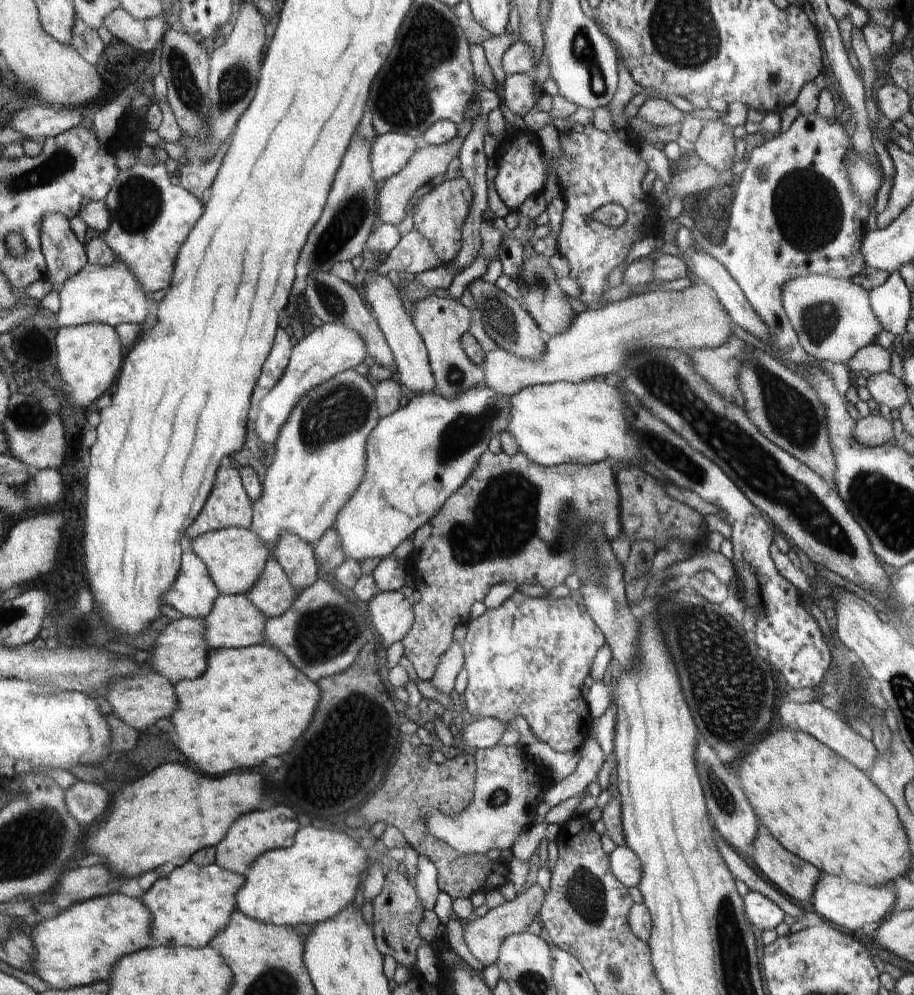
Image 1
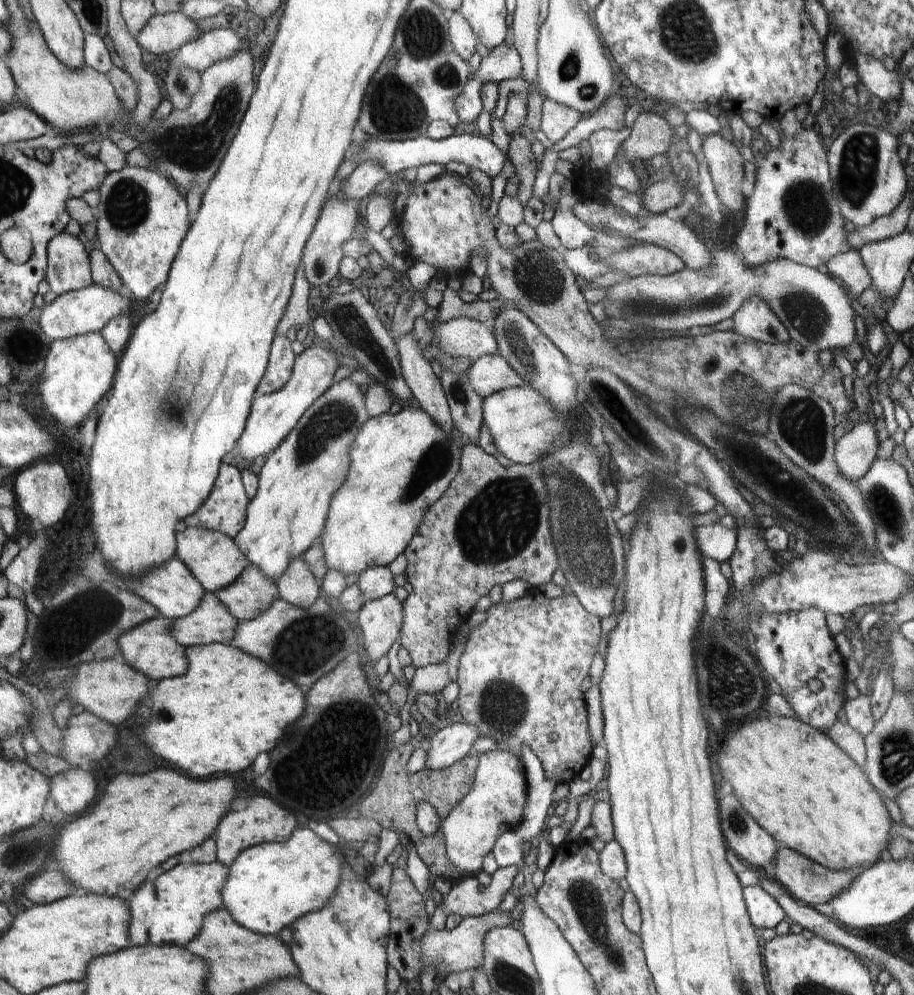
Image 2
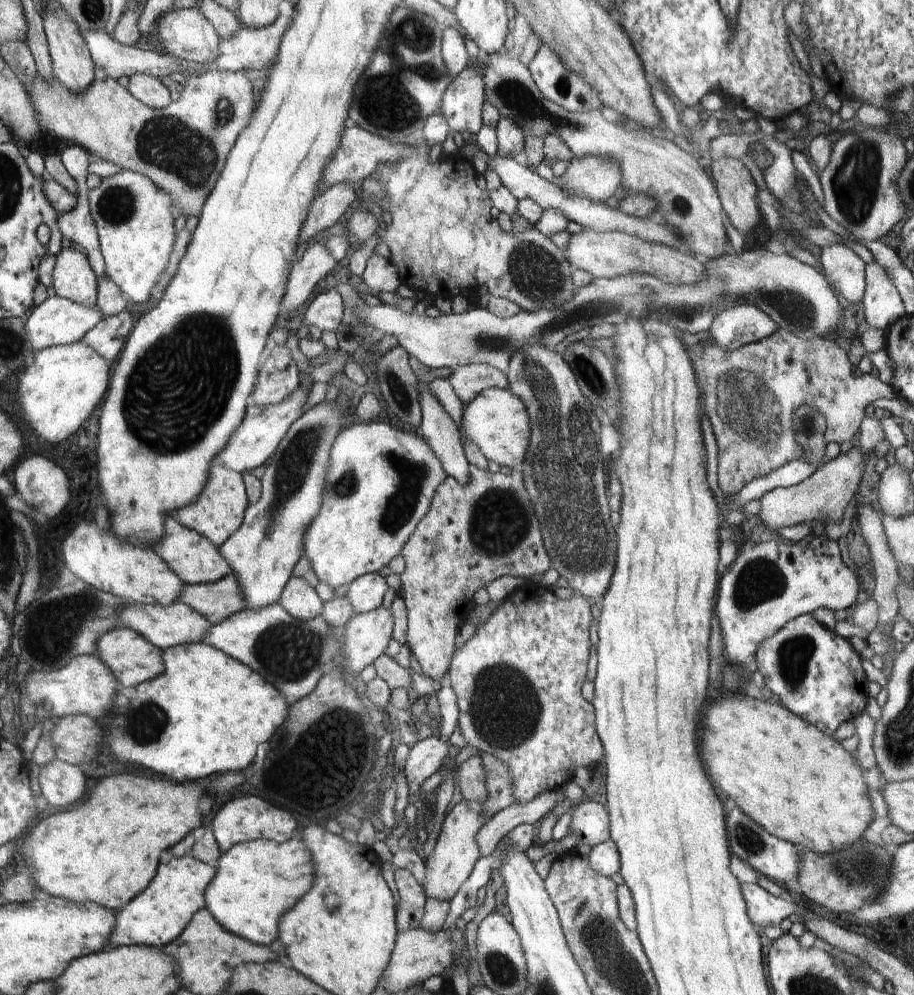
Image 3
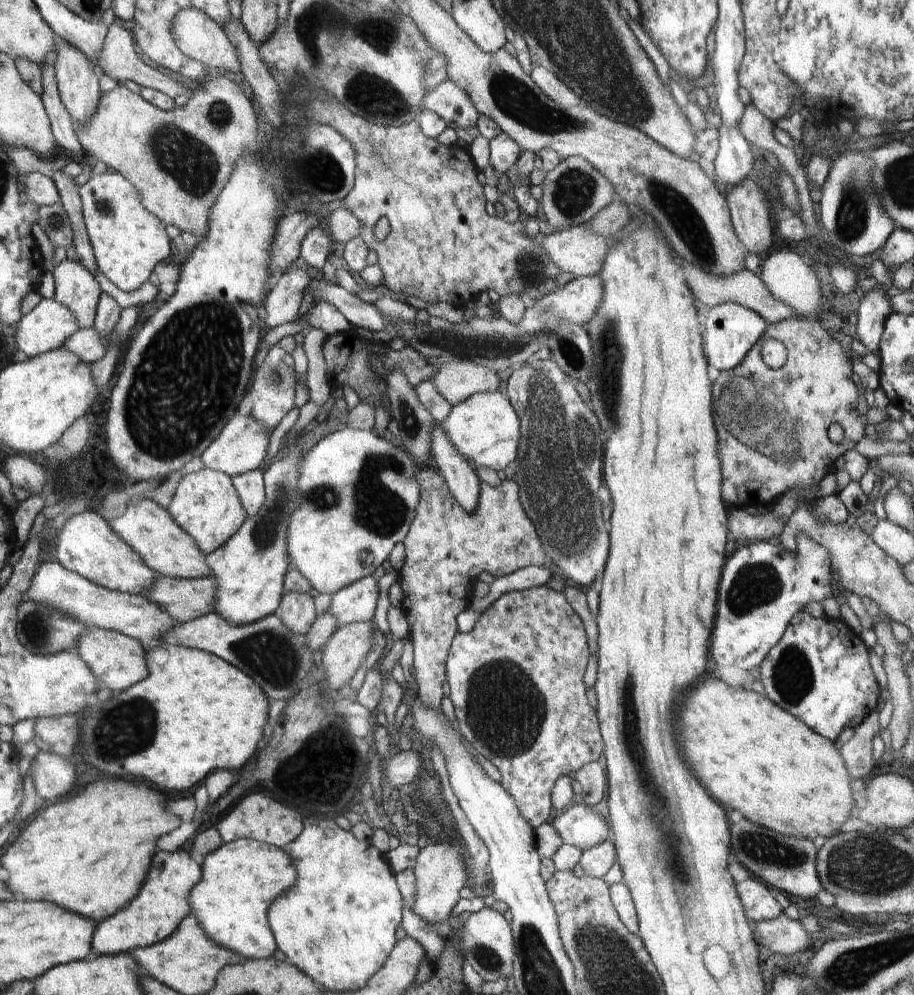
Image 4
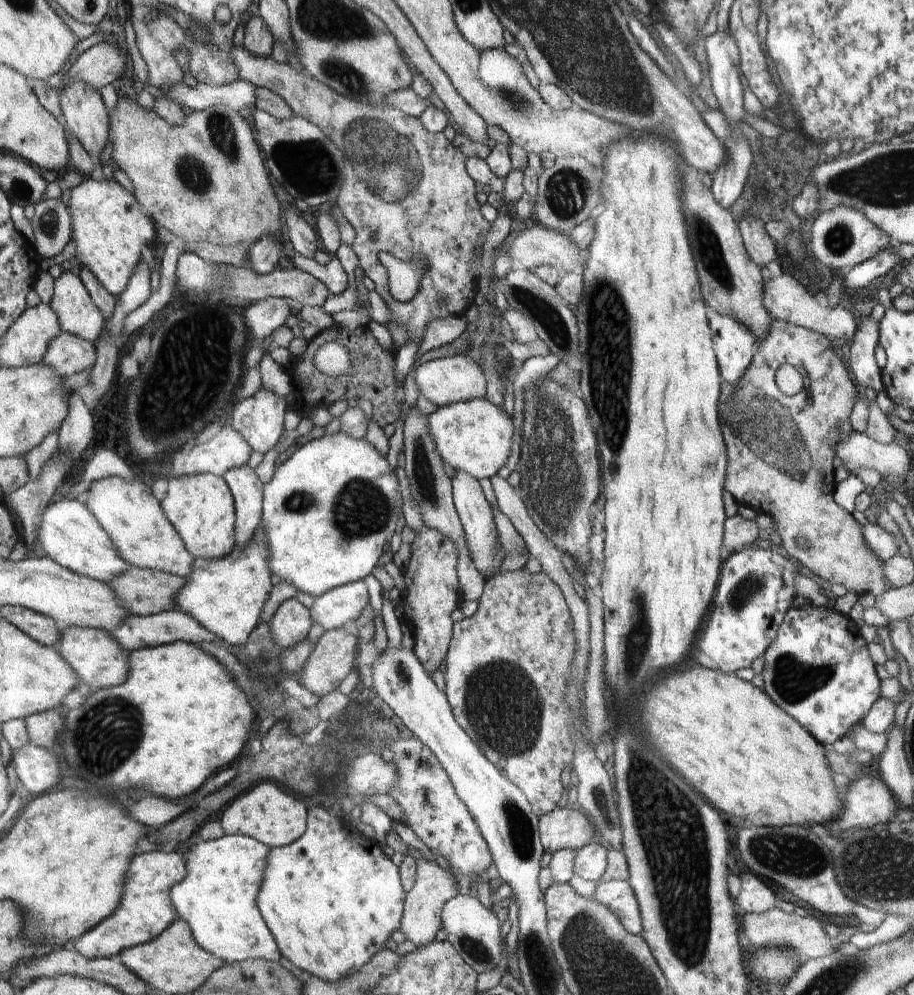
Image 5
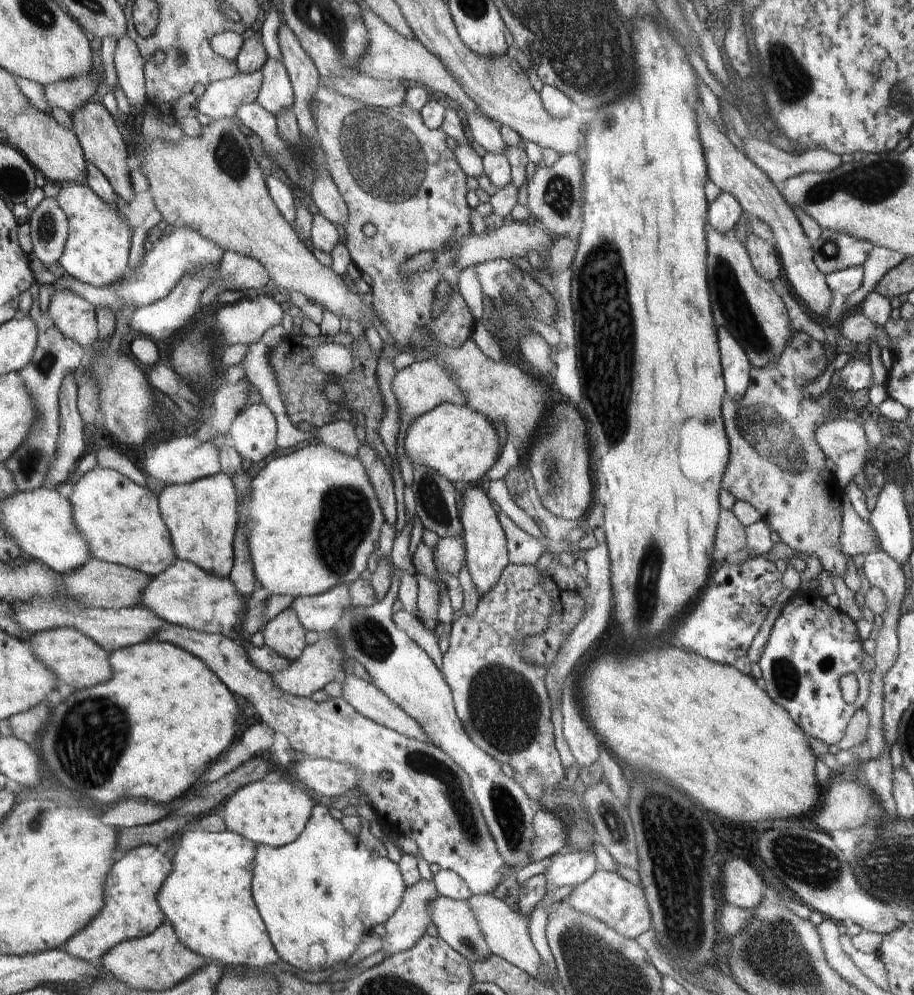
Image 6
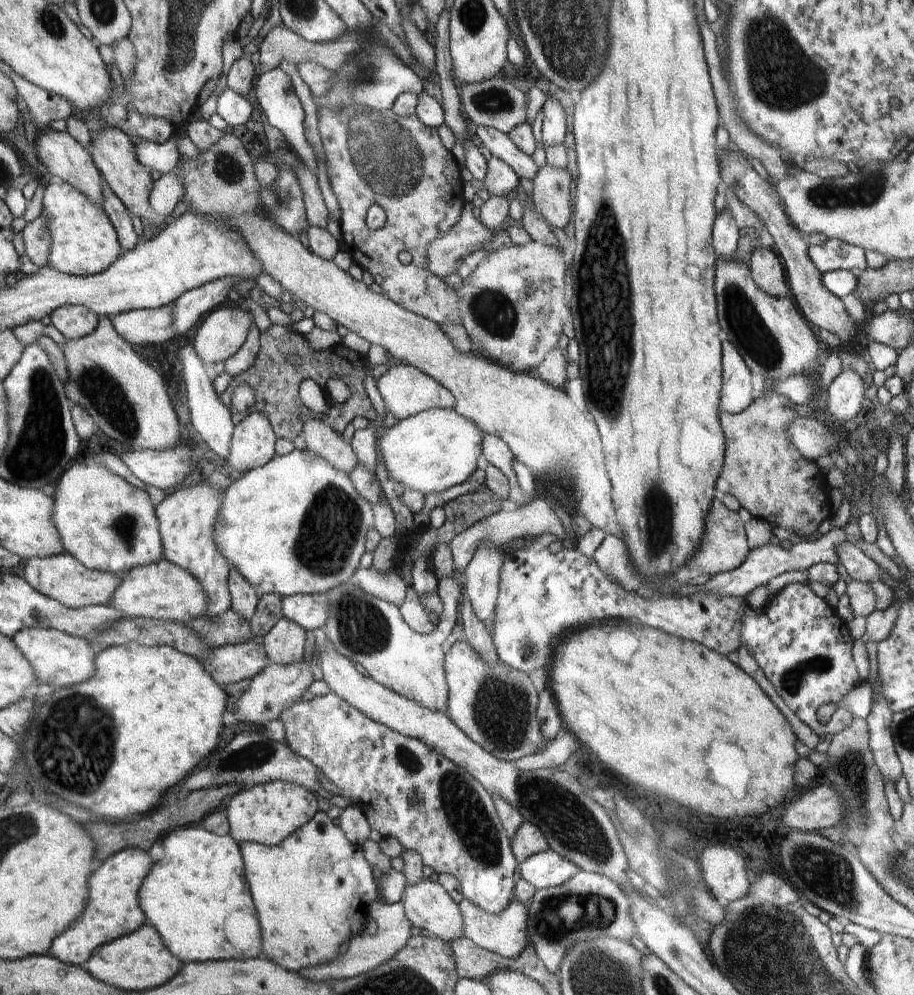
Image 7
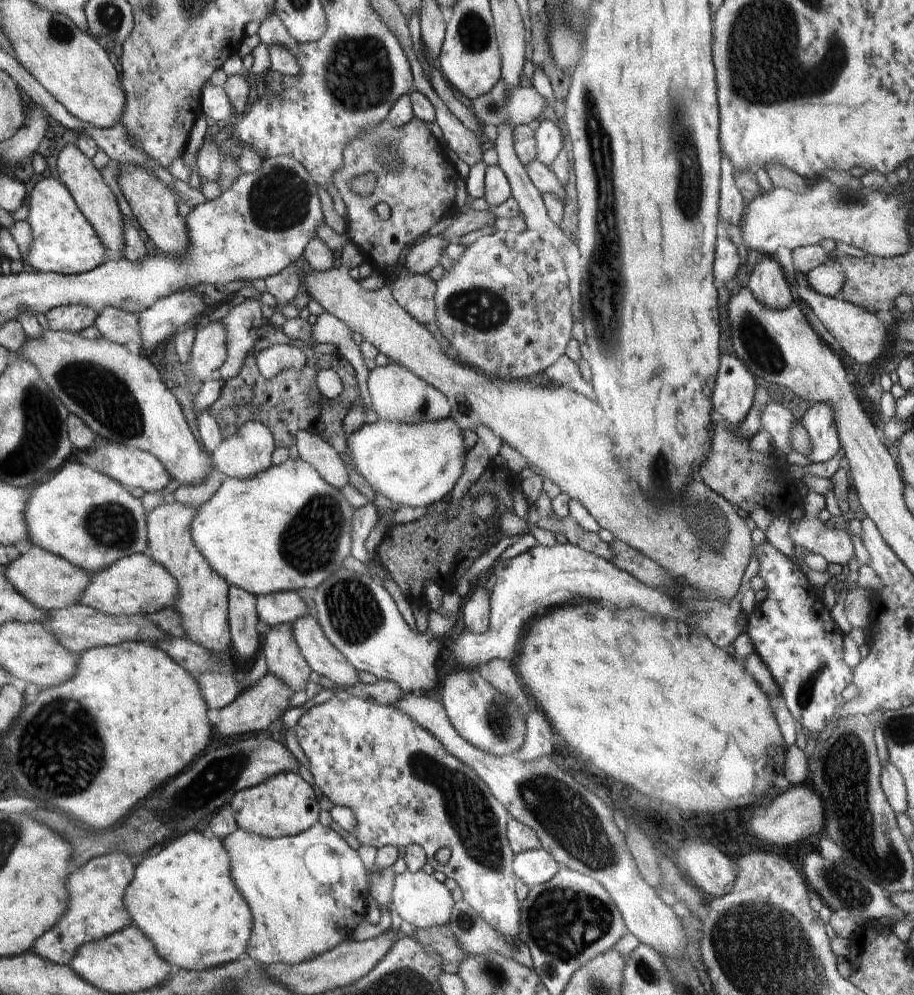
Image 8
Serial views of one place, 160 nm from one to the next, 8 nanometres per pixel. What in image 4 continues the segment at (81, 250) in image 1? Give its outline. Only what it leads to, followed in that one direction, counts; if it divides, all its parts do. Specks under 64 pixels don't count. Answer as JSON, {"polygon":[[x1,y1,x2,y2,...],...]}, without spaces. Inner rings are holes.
{"polygon":[[66,257,59,262,51,272,55,280,56,302,63,304,74,315,75,321,80,329,89,329,95,326,95,314,101,293,98,281,95,276,78,261,73,261]]}

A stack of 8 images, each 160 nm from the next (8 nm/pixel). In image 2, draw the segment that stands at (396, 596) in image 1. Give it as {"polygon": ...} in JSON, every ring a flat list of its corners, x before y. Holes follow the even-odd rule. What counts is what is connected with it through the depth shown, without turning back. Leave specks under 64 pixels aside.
{"polygon":[[394,594,367,601,358,612,362,637,361,649,372,662,387,656,394,642,399,641,404,612]]}

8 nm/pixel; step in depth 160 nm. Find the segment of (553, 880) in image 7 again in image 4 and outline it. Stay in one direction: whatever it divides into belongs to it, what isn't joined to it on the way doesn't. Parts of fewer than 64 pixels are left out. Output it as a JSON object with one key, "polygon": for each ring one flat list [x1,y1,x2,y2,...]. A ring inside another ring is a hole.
{"polygon":[[604,841,592,848,586,849,579,858,578,871,593,877,603,877,614,863,617,854,612,841]]}

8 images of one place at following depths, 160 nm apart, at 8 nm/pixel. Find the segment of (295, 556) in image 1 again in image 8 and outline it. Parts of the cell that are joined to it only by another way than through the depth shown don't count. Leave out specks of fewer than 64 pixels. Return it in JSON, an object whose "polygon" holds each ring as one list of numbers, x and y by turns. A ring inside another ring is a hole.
{"polygon":[[291,624,274,625,262,645,267,669,294,692,305,690,312,669,295,641]]}

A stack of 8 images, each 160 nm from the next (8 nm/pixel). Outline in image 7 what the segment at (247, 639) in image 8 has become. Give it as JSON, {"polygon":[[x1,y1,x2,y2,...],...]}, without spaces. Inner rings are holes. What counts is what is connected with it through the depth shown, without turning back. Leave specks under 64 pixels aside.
{"polygon":[[232,567,229,570,228,590,231,596,231,607,247,623,256,610,259,596,254,587]]}

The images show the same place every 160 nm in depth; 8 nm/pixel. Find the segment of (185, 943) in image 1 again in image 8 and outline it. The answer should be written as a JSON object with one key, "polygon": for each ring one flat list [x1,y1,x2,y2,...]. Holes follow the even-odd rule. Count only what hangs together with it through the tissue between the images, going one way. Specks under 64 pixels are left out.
{"polygon":[[125,852,90,859,83,867,71,869,67,878,69,906,63,917,34,942,32,951,47,961,69,965,81,944,110,936,134,924,123,901,126,887,134,880,136,862]]}

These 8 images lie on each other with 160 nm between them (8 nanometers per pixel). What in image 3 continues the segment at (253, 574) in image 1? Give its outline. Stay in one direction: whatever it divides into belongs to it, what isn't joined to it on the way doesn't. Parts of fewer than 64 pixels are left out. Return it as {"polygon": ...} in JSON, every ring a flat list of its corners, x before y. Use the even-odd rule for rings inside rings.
{"polygon":[[170,514,164,518,162,538,160,541,156,540,151,545,151,549,186,585,214,583,232,574,230,564,222,558,218,548,214,548,206,538,202,537,202,534,197,534,182,523,178,523]]}

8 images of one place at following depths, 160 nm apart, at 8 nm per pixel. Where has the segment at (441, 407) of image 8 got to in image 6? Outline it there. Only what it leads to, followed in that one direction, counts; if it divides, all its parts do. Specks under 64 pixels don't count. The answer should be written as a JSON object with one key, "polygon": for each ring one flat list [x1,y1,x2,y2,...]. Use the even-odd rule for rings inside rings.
{"polygon":[[432,358,420,360,420,362,414,361,410,366,398,369,392,382,392,388,403,414,400,421,401,431,397,434,398,442,396,442,399,468,404,484,411,487,413,483,413,464,404,450,404,438,406,438,410,421,434,410,442,403,464,406,467,404,467,398,462,389,456,384,456,381,451,377,447,368,440,361]]}

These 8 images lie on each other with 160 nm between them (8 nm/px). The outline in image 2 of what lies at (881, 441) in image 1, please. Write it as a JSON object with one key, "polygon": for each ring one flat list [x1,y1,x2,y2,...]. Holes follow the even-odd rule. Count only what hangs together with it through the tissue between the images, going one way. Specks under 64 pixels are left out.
{"polygon":[[870,422,856,424,837,441,834,462,848,482,858,482,869,472,877,458,879,439,876,426]]}

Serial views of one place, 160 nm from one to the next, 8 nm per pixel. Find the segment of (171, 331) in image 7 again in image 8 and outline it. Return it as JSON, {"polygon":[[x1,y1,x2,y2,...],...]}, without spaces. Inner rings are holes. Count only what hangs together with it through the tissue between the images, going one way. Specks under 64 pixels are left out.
{"polygon":[[106,307,95,322,100,334,112,342,125,345,126,342,143,344,139,329,139,316,114,307]]}

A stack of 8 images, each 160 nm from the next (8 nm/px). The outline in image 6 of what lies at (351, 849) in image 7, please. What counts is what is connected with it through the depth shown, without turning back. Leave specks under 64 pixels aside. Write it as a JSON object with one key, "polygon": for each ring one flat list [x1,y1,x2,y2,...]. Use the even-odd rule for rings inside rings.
{"polygon":[[315,804,313,806,305,829,299,834,298,838,295,838,294,842,288,843,286,846,278,847,277,849,268,845,256,846,252,876,252,898,256,903,258,912,264,921,266,930,268,931,268,936,270,937,278,956,282,958,284,963,288,963,294,969,306,971,311,977,323,977,332,972,336,964,346,962,346,960,354,954,354,951,358,948,358,944,362,942,362,936,368,934,370,930,373,930,376,924,385,924,394,912,396,912,396,909,402,904,403,894,407,887,397,863,392,862,388,857,379,856,369,848,366,848,364,843,360,842,360,839,357,836,350,834,342,826,341,821,334,819,332,815,330,815,329,808,323,804],[312,944,322,944,327,952,327,963,322,969,314,967,310,963,310,960,308,960,308,948,310,948]]}

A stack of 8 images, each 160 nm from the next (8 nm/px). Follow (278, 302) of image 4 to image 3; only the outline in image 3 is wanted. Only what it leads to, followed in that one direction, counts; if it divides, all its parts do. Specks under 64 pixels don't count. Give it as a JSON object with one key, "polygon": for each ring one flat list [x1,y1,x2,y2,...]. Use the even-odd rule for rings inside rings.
{"polygon":[[325,232,315,236,314,243,308,246,304,256,299,261,292,262,286,278,286,292,280,304,281,318,286,318,303,306,311,298,316,285,339,268,336,266,337,261,324,246,326,236]]}

